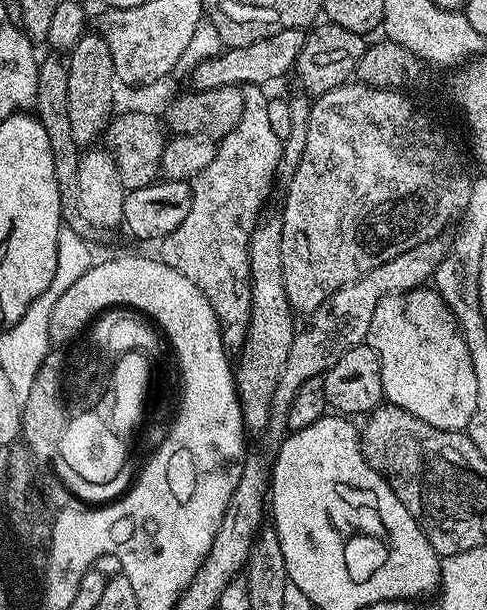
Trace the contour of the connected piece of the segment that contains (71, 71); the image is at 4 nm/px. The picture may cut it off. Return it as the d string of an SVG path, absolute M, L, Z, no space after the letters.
M87 33L78 38L73 47L69 48L68 62L68 121L72 121L72 141L76 141L79 148L86 149L103 138L104 132L112 118L112 112L115 110L113 103L113 89L116 84L116 78L113 67L112 52L109 49L105 37L99 33Z

